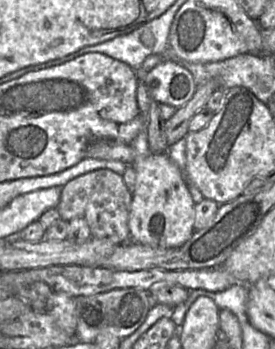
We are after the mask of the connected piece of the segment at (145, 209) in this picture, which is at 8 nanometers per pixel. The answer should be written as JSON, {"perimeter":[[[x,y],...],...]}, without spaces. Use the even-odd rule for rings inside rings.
{"perimeter":[[[101,139],[91,143],[86,157],[118,160],[132,165],[136,172],[128,226],[131,242],[156,248],[176,248],[186,243],[194,232],[195,203],[179,167],[168,153],[138,155],[131,144]]]}

